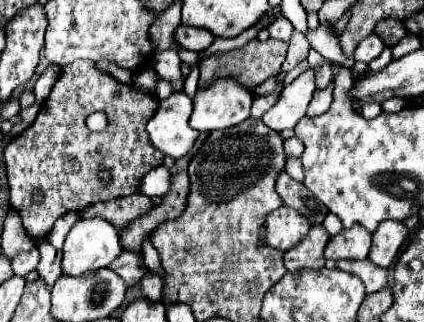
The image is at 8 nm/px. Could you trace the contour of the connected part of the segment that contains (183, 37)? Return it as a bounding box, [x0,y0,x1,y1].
[176,24,214,52]

